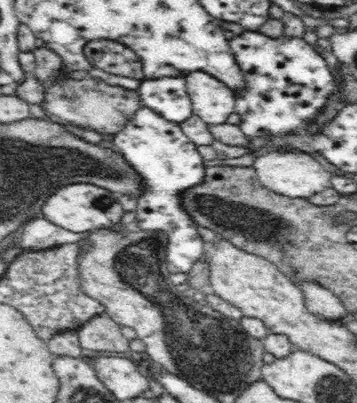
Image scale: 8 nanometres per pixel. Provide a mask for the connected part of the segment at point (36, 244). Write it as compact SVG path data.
M32 219L23 226L19 245L24 251L39 251L61 244L79 243L91 232L74 233L64 230L46 219Z

